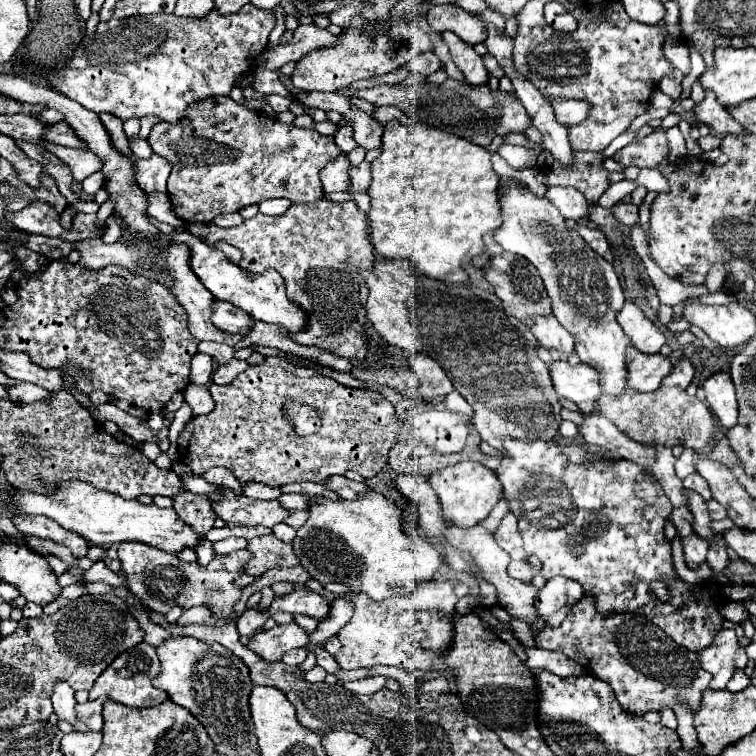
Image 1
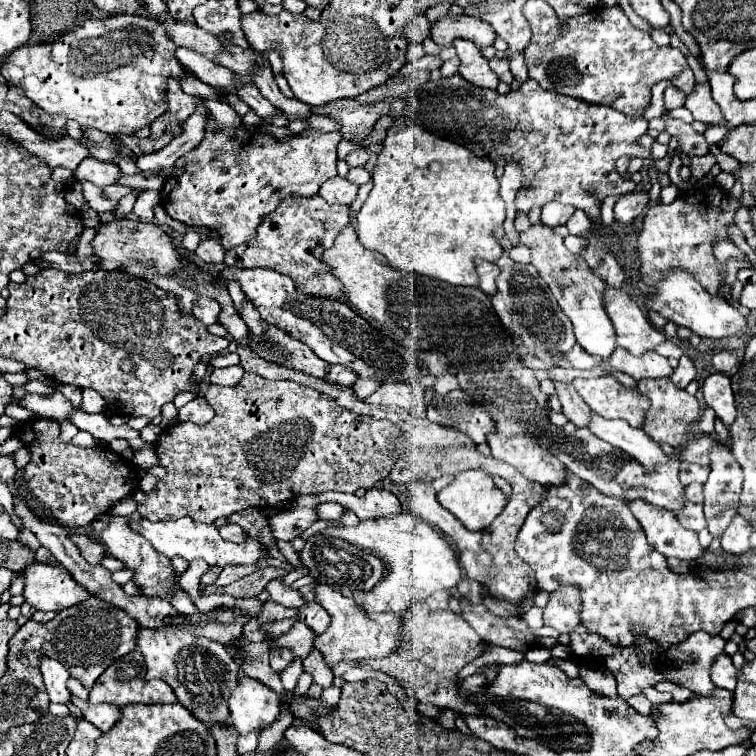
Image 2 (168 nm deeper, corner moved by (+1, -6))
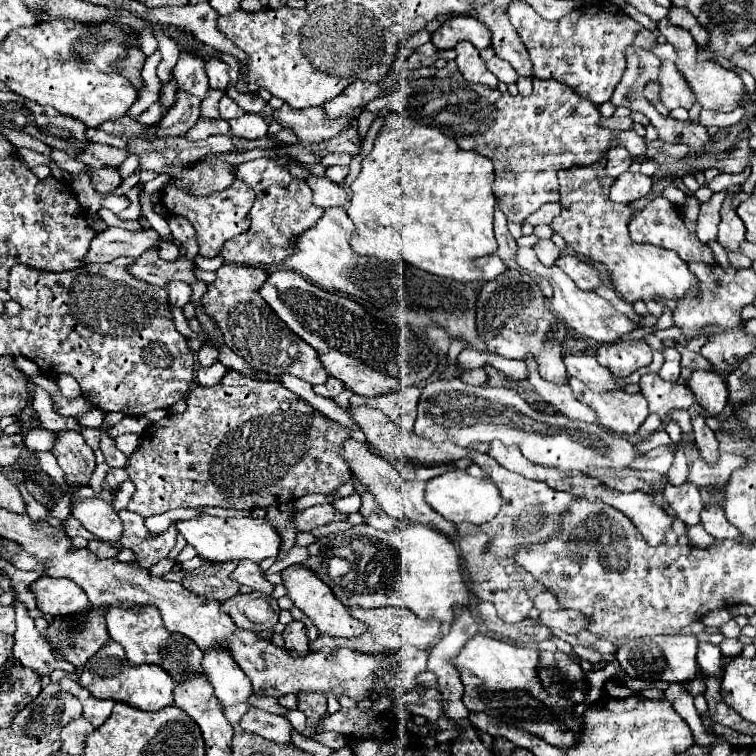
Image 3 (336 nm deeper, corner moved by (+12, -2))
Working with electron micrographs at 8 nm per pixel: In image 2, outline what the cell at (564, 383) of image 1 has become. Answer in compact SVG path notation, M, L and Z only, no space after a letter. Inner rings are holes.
M613 376L575 378L573 386L587 406L603 418L623 418L639 428L647 412L647 398L639 396L635 388L625 388Z

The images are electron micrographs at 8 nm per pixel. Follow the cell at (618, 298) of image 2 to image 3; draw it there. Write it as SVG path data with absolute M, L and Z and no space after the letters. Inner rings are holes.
M520 246L518 254L516 254L516 262L520 268L524 268L528 272L536 272L538 276L542 276L544 280L548 280L552 284L552 288L554 288L552 310L556 310L574 332L578 332L594 342L618 342L628 332L634 330L634 322L630 318L626 318L624 314L620 314L608 300L600 298L596 292L590 292L590 290L582 292L558 266L542 266L542 262L538 260L538 256L532 248Z

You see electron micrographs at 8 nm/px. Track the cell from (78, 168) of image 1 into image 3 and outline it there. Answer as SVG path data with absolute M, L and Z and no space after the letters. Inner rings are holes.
M108 168L92 170L92 184L100 194L110 194L122 184L122 176L118 170L108 170Z

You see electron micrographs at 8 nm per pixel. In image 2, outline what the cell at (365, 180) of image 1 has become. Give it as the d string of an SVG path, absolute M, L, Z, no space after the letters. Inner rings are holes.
M359 166L359 168L351 168L351 170L349 170L347 180L351 180L351 182L357 184L357 186L361 186L361 184L367 184L367 182L371 180L371 174L369 174L363 166Z

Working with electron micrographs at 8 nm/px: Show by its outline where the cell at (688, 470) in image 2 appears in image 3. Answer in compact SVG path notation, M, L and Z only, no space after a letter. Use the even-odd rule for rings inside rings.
M722 454L714 464L708 464L704 460L696 460L690 468L688 480L696 486L726 486L732 472L738 468L744 468L748 464L746 456L736 454Z

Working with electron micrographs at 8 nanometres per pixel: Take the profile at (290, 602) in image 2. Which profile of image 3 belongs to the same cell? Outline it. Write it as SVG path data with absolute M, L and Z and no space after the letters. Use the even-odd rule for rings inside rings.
M238 560L238 566L234 568L234 572L230 574L230 578L238 584L246 584L250 586L252 590L256 592L262 592L262 594L270 594L274 590L274 586L264 578L264 574L260 572L260 566L254 564L254 562L248 562L248 560Z

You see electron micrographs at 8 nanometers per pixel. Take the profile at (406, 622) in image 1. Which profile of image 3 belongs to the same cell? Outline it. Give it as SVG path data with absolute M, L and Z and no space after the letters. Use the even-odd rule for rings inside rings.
M294 564L282 570L282 584L286 586L286 598L290 598L294 602L296 608L300 608L308 618L312 618L312 622L316 624L320 634L328 634L328 636L342 636L342 638L352 638L356 634L364 632L364 626L360 626L360 622L356 622L354 618L350 618L346 606L332 594L332 590L306 566L302 564Z

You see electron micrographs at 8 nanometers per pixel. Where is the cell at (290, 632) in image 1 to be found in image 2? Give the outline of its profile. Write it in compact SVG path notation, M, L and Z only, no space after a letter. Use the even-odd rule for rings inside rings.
M295 622L289 632L271 640L271 648L281 648L281 650L287 648L293 650L297 658L305 658L313 648L315 638L314 632L306 624Z

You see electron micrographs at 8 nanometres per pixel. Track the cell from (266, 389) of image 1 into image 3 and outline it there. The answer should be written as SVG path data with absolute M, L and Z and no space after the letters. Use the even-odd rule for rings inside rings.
M228 370L220 384L212 388L196 386L190 390L186 402L188 408L184 414L166 416L142 432L140 446L124 466L136 486L128 510L140 514L142 518L162 514L172 508L222 506L252 510L280 506L314 492L330 494L352 478L348 464L340 458L340 454L336 454L336 450L340 450L340 442L350 438L350 432L338 422L316 412L308 402L286 390L282 384L252 382L236 370ZM214 482L218 482L218 486ZM220 486L228 486L228 494Z

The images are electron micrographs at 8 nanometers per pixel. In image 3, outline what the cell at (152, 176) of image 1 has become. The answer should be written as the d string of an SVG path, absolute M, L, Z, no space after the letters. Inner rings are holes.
M182 50L178 58L178 66L174 68L174 78L178 82L178 88L198 98L206 98L208 78L206 78L206 68L204 68L204 58L200 54Z

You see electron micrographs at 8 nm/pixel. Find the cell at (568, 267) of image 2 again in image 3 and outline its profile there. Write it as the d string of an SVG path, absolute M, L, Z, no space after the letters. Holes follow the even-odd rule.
M540 240L536 246L534 246L540 262L544 262L546 266L552 264L552 256L560 256L560 250L558 246L552 242L552 240Z

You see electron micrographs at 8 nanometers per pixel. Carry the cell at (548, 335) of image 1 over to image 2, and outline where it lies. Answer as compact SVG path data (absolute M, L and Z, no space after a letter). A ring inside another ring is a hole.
M575 344L569 352L565 352L561 358L559 358L559 366L563 368L577 368L577 370L591 370L595 368L597 364L601 362L601 358L595 358L595 356L589 356L579 344Z

